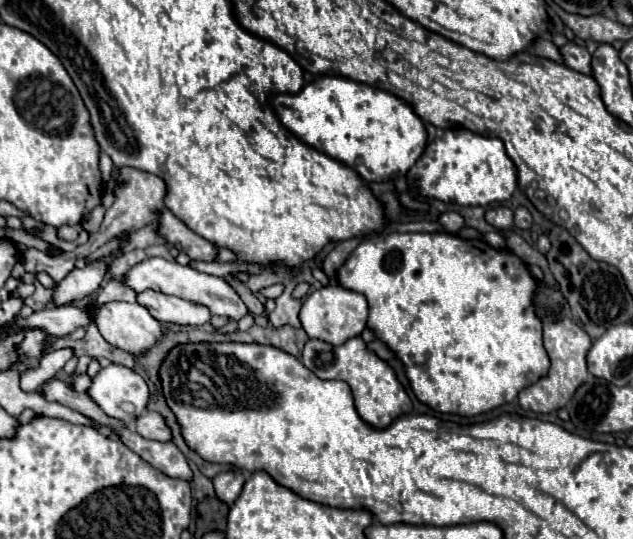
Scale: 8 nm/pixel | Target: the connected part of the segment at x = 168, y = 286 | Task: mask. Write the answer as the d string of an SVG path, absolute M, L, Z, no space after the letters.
M145 258L139 264L131 266L123 274L123 284L129 286L131 290L135 290L137 294L143 290L155 290L155 292L171 294L171 296L177 296L183 300L193 300L197 304L205 304L213 314L229 316L231 320L241 320L249 312L247 306L243 304L243 300L239 298L239 294L223 278L203 274L191 266L181 266L181 264L169 262L165 258Z

